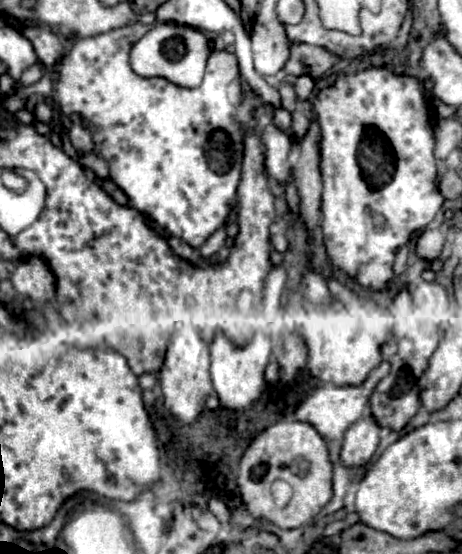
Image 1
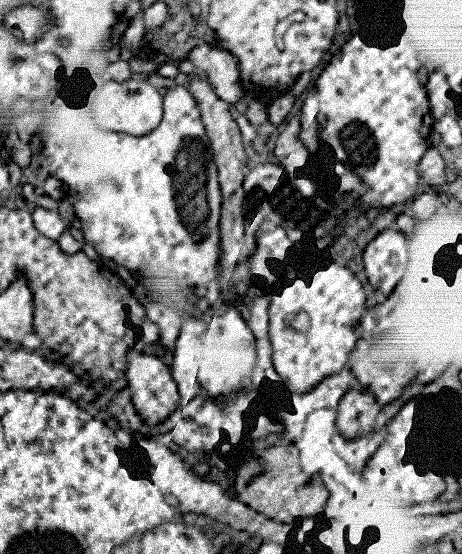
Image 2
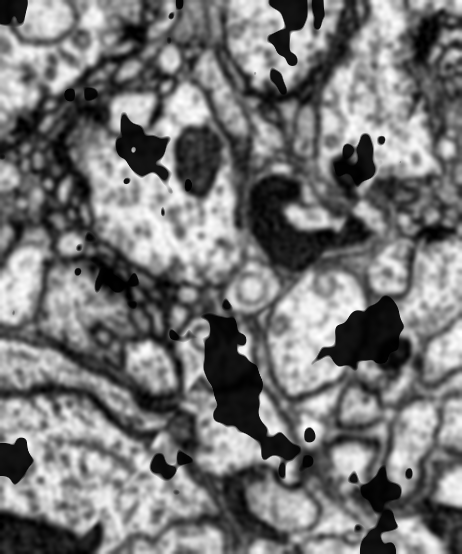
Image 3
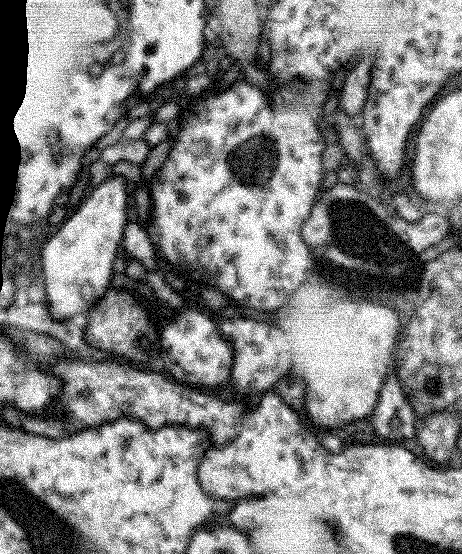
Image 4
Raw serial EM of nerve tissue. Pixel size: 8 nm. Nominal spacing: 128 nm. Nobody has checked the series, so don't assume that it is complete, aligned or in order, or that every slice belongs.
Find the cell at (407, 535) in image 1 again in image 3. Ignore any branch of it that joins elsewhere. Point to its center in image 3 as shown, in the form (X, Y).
(413, 432)

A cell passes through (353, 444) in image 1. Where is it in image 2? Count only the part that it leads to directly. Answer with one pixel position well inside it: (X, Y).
(357, 413)

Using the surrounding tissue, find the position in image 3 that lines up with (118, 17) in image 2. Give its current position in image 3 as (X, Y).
(130, 16)

